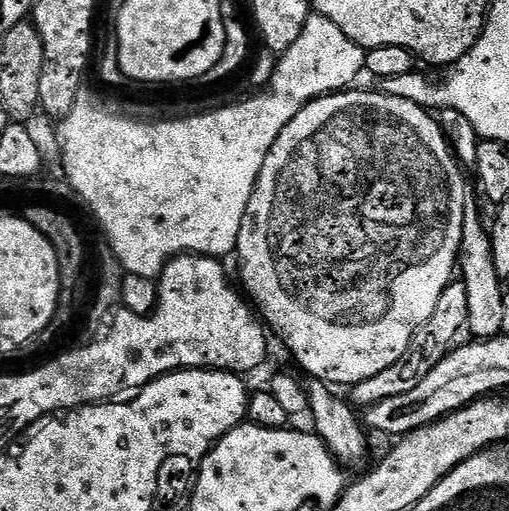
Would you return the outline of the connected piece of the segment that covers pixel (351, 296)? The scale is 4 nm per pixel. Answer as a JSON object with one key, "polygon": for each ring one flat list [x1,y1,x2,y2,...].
{"polygon":[[344,90,330,96,320,96,318,100,306,104,295,115,293,122,281,130,265,158,265,166,249,198,237,249,239,272,243,275,242,291,257,305,258,315,264,325,283,339,284,346,308,372,308,377,323,380,332,386,354,386,365,382,365,378,373,378,373,374,389,370,389,366,393,366,393,362,400,360,409,350,415,331,425,326,429,318,433,318,433,310,437,310,437,298,441,298,443,291,453,283,454,276,451,275,457,272,463,233,463,209,469,204,467,184,463,181,464,169,457,163,438,119,428,109,405,98,387,96,378,90,355,91]]}

